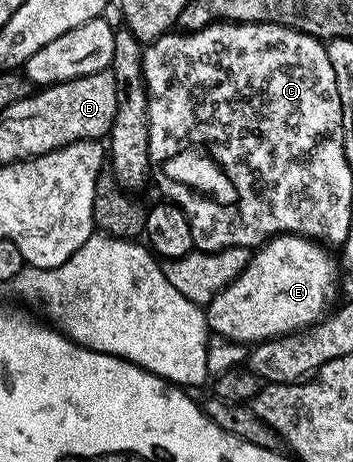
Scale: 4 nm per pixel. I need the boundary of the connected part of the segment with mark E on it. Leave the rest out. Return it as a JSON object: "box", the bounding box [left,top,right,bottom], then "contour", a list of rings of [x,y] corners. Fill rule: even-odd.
{"box":[206,236,333,344],"contour":[[[273,236],[254,251],[240,275],[206,305],[210,331],[233,342],[258,344],[302,331],[321,320],[333,286],[333,264],[327,252],[324,245],[306,236]]]}

